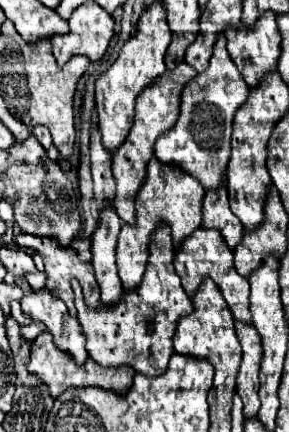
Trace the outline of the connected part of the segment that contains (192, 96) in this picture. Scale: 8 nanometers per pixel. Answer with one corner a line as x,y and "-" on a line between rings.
218,38
212,50
212,58
202,74
182,90
182,106
178,122
162,134
156,142
156,158
164,164
174,164
200,180
204,188
216,188
226,178
226,164
230,158
230,136
232,120
236,110
246,102
248,86
234,66
226,50
226,38

